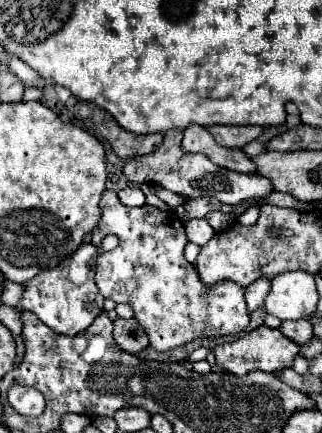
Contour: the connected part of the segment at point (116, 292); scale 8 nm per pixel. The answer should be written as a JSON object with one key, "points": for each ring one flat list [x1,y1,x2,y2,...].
{"points":[[105,191,101,197,101,219,91,233,91,243,101,245,101,239,109,233,119,237,119,245,109,253,99,253,95,283,103,297,113,299,115,303,127,303,133,307,135,319,147,331,149,343,155,351,169,351,179,345,185,345,197,337,223,337,239,335,249,327,249,309,245,303,245,287,235,281,219,281,215,285,205,285,199,279,197,269,183,257,183,247,187,245,183,221,175,211,161,211,151,205,127,207,119,201,115,191]]}

